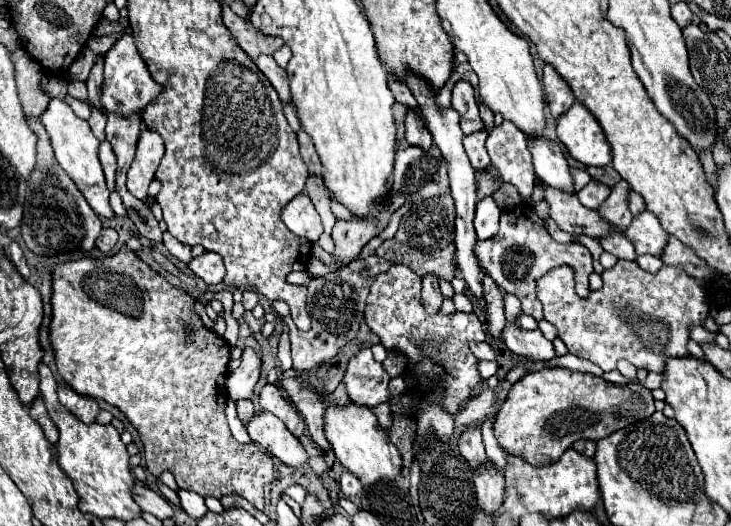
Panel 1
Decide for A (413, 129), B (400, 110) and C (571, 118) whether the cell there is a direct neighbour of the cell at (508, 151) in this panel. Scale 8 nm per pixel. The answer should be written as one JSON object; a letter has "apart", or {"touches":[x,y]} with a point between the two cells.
{"A":"apart","B":"apart","C":"apart"}

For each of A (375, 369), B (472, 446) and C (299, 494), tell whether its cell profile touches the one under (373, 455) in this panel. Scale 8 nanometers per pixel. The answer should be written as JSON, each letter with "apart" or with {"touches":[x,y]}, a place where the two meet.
{"A":{"touches":[361,404]},"B":"apart","C":"apart"}

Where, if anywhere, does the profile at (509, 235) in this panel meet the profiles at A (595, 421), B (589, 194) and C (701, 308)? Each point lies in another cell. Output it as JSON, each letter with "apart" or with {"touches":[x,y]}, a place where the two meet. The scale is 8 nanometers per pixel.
{"A":"apart","B":"apart","C":{"touches":[574,286]}}

